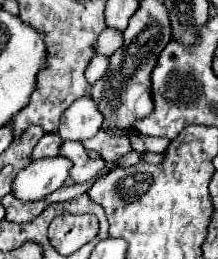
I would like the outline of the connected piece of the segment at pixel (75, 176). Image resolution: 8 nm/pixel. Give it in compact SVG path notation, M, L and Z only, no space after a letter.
M64 142L62 148L60 148L60 154L72 160L74 166L70 170L70 178L74 182L78 182L78 184L92 180L106 166L106 162L102 158L98 158L98 160L90 158L88 152L86 152L86 148L82 146L82 142Z

